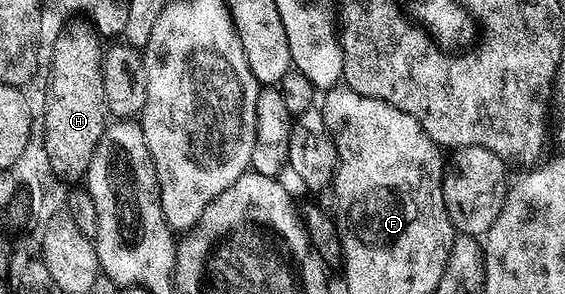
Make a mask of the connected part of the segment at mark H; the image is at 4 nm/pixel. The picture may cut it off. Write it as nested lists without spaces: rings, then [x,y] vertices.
[[[88,22],[69,23],[57,36],[60,37],[52,44],[52,81],[44,100],[42,123],[50,170],[54,170],[65,185],[72,186],[87,177],[94,150],[110,123],[106,90],[102,90],[105,49],[100,48],[102,38]]]

